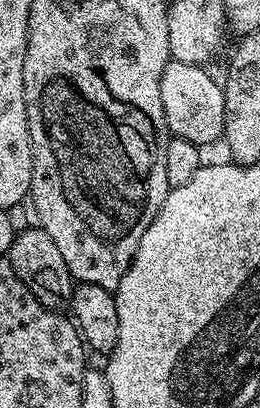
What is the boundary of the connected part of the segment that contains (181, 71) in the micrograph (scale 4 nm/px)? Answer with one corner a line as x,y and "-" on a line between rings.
170,60
164,67
164,75
160,78
160,99
164,103
166,128
180,139
188,139
193,145
207,147
213,141
221,142
226,131
226,91
221,84
214,82
214,77
203,66
192,63
180,63

